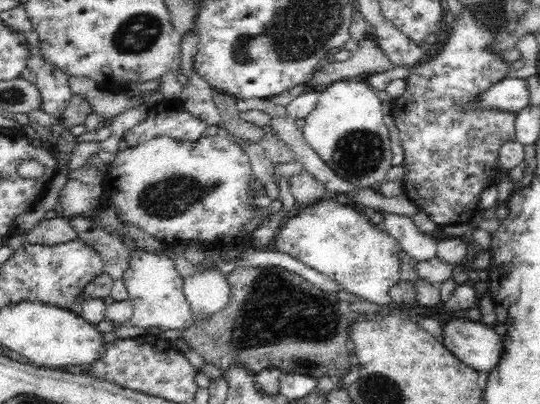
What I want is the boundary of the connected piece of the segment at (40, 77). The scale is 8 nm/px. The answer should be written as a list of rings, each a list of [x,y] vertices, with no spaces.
[[[32,56],[28,60],[27,67],[23,70],[21,77],[38,86],[42,96],[44,112],[55,117],[58,121],[63,118],[69,100],[72,98],[72,91],[69,87],[68,76],[57,66],[52,66],[42,56]]]

